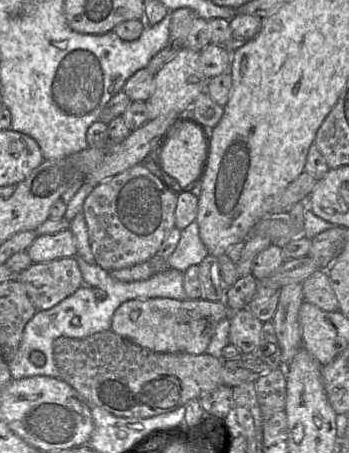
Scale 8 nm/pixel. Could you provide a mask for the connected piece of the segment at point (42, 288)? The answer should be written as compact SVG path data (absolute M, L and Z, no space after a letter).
M74 257L32 263L16 275L37 310L48 310L72 295L83 284L79 265Z

